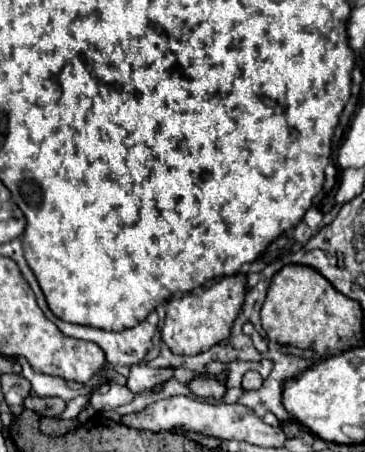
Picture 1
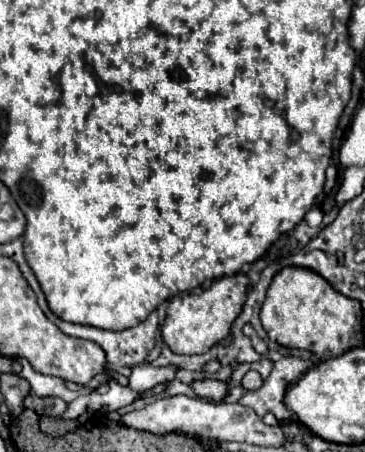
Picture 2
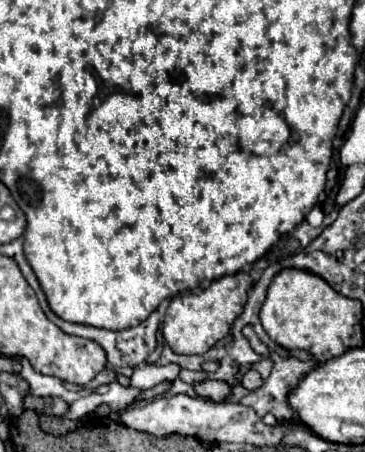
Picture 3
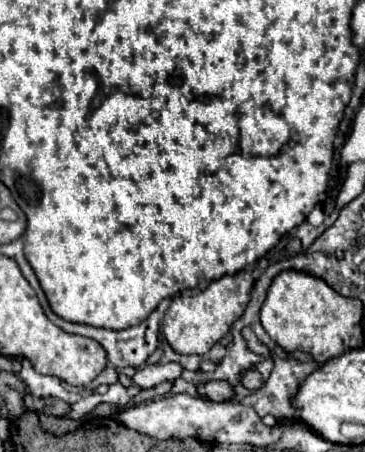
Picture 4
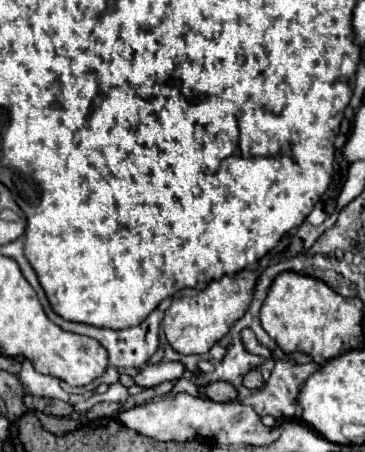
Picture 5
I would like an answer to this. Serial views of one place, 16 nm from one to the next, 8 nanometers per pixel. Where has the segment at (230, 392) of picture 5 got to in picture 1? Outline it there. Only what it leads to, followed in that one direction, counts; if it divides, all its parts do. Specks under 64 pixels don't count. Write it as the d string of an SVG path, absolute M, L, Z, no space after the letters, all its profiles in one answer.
M192 378L188 382L188 388L198 398L222 398L226 392L226 386L216 378Z

